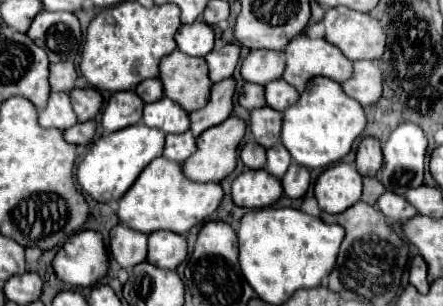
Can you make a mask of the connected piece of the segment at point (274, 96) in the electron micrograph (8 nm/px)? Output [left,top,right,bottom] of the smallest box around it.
[265,80,299,112]

